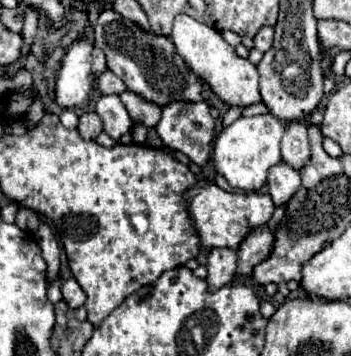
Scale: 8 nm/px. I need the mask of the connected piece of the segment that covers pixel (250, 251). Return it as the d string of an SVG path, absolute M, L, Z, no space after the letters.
M285 206L275 208L271 220L263 228L253 228L243 238L243 244L239 244L239 248L237 248L237 254L239 254L237 274L249 276L251 270L271 254L271 248L273 248L273 230L281 222L283 216L285 216Z

